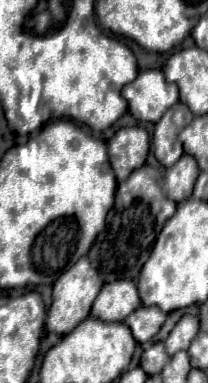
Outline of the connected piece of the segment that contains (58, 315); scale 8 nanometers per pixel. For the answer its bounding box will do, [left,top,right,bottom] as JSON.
[46,256,104,336]

